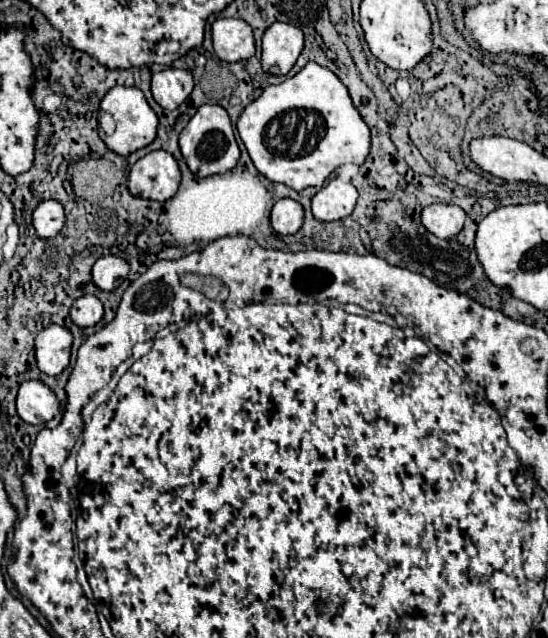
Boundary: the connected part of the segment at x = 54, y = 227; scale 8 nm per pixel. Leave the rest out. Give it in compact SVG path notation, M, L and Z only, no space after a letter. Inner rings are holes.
M43 200L33 210L33 226L39 238L51 238L63 228L65 216L59 200Z

